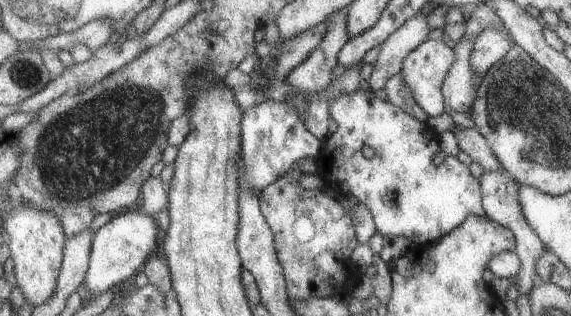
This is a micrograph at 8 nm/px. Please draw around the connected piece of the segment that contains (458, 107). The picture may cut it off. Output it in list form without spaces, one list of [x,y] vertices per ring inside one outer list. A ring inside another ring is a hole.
[[[459,39],[453,48],[455,60],[448,68],[441,85],[444,98],[444,112],[467,112],[475,95],[476,88],[483,75],[475,75],[471,72],[468,56],[473,42]]]

